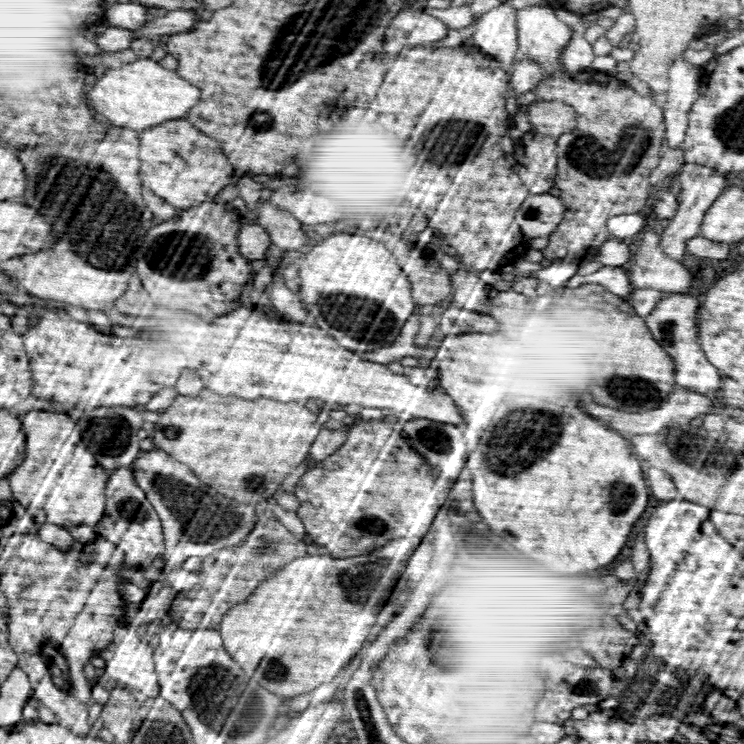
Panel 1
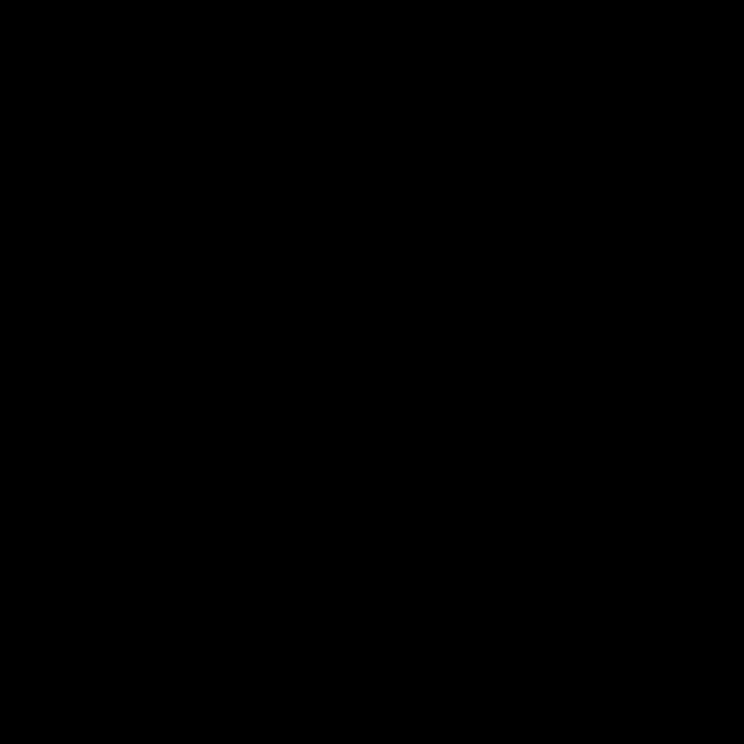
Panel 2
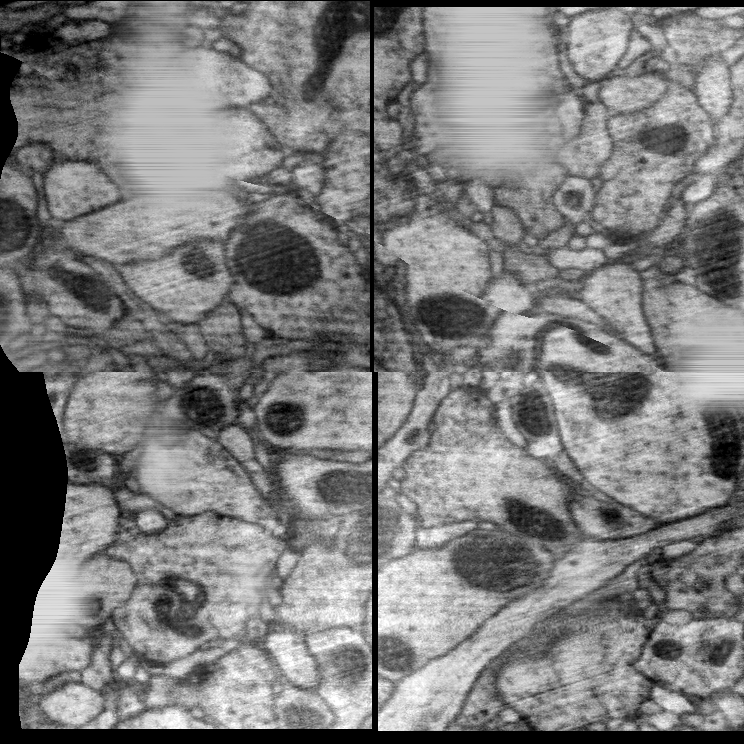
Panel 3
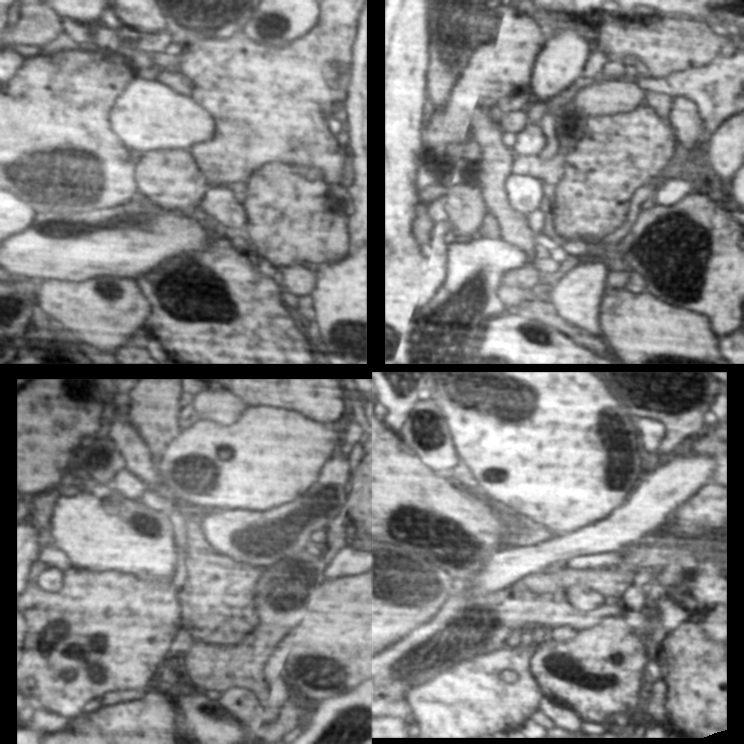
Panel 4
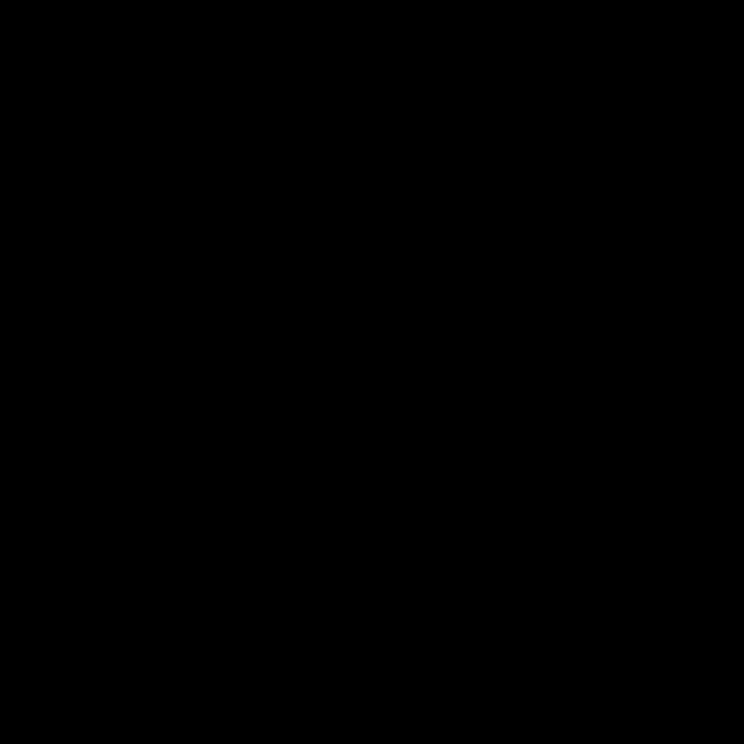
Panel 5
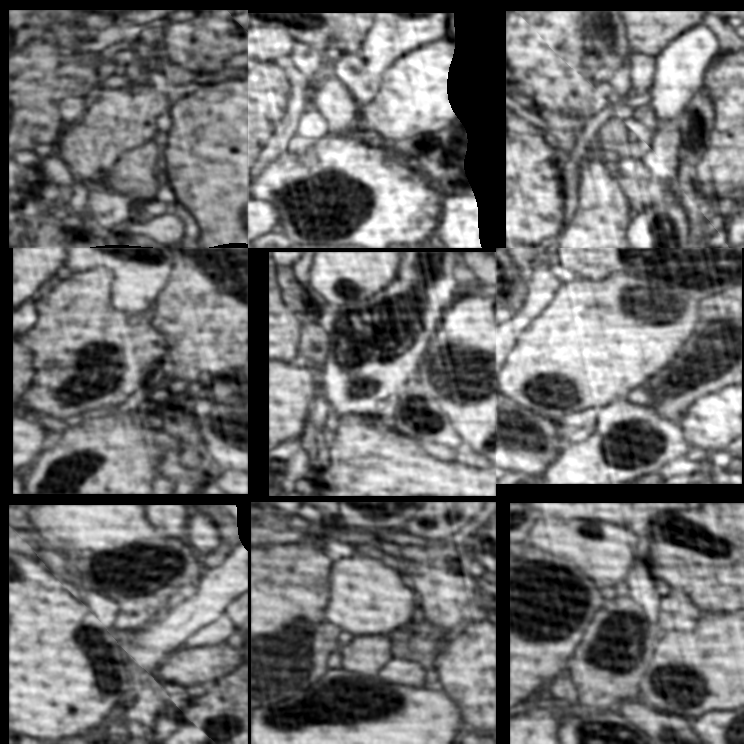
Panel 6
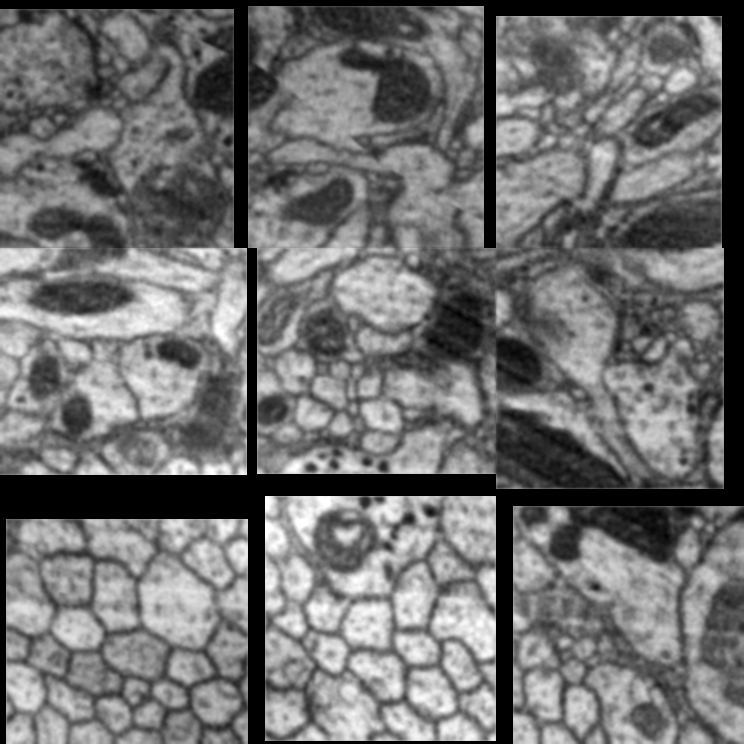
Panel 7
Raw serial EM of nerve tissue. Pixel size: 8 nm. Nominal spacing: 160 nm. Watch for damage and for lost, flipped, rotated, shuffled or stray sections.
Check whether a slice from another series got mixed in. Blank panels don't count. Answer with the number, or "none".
7

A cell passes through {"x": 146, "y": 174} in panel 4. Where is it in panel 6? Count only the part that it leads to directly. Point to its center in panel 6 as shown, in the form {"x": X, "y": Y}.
{"x": 366, "y": 654}

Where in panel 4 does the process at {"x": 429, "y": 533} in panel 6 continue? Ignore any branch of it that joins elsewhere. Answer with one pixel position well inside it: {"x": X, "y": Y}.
{"x": 287, "y": 13}

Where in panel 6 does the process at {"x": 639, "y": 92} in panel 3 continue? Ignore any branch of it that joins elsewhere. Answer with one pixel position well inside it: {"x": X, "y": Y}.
{"x": 261, "y": 43}

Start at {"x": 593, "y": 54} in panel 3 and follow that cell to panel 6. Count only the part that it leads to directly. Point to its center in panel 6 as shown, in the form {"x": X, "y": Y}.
{"x": 681, "y": 67}

